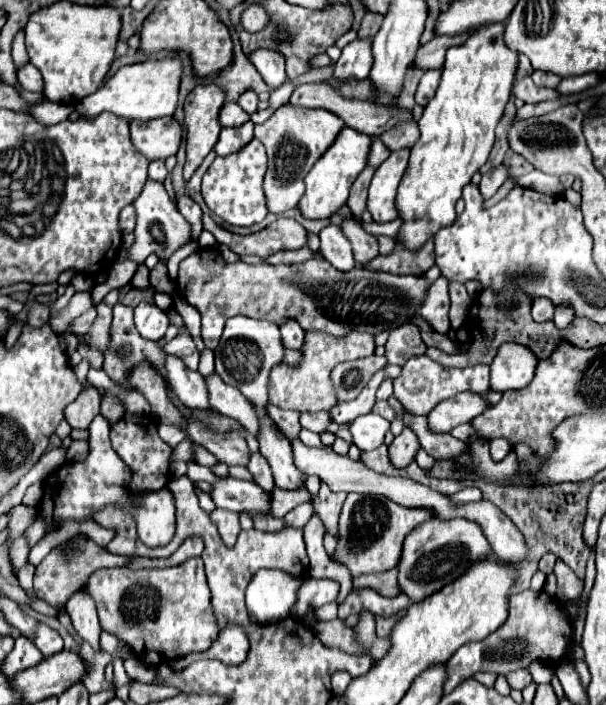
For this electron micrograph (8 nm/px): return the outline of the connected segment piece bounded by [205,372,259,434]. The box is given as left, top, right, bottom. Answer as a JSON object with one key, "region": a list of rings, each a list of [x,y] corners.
{"region":[[[211,374],[205,378],[207,390],[209,390],[209,404],[219,414],[225,414],[229,418],[239,420],[251,434],[257,434],[259,430],[259,418],[247,398],[243,398],[241,390],[235,386],[225,384],[219,374]]]}

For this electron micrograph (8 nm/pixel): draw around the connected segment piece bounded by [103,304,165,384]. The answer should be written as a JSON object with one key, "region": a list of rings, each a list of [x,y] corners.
{"region":[[[125,304],[113,306],[111,344],[109,350],[105,352],[103,370],[119,384],[125,384],[127,372],[143,358],[147,358],[161,374],[165,374],[163,370],[165,352],[157,342],[141,338],[133,322],[133,308]]]}

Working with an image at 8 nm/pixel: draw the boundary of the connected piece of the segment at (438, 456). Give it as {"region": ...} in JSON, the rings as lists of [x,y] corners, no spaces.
{"region":[[[405,414],[405,426],[411,426],[421,442],[421,448],[431,454],[435,460],[445,460],[445,458],[459,458],[469,450],[469,442],[453,438],[449,432],[433,432],[427,424],[427,416],[409,416]]]}

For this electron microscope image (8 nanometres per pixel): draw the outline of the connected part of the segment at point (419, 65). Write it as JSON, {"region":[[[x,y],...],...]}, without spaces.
{"region":[[[463,34],[463,38],[433,38],[427,44],[419,46],[415,62],[409,68],[427,70],[427,68],[441,68],[447,48],[463,44],[469,38],[469,34]]]}

